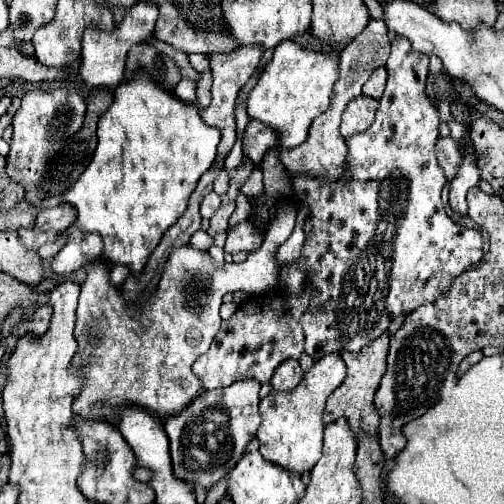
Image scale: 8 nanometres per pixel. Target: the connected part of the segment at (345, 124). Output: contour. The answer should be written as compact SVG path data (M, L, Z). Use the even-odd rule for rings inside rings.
M356 96L354 100L350 100L344 110L344 116L342 116L340 134L344 138L350 138L352 134L364 132L372 124L376 108L378 108L378 100L374 100L374 98Z

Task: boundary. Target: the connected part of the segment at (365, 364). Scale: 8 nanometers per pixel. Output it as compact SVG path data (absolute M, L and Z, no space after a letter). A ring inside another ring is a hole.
M384 332L382 336L378 336L378 340L370 342L366 348L362 348L360 352L340 352L342 360L346 362L348 374L346 380L342 382L342 386L338 386L332 396L326 402L326 410L324 410L324 422L336 422L338 418L348 418L350 428L354 430L356 438L360 434L360 430L368 432L368 434L376 434L378 430L378 422L380 422L380 414L374 406L374 394L380 386L382 376L386 374L386 356L388 356L388 340L390 334Z

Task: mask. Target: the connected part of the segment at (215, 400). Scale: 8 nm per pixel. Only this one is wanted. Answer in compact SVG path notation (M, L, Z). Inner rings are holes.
M240 380L218 392L202 392L188 404L188 408L164 418L164 430L170 438L172 468L180 480L202 484L208 490L234 468L234 464L242 458L246 444L256 436L260 426L258 392L258 380Z

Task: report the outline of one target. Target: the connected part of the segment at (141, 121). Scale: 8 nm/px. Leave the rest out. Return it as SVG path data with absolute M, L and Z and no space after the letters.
M138 72L132 80L122 82L114 90L114 102L98 120L98 146L94 158L82 172L74 188L66 192L66 201L60 199L62 196L47 196L34 210L39 213L62 202L74 204L74 208L78 210L78 222L74 226L84 232L98 232L104 240L102 254L112 264L130 266L134 274L140 274L164 232L184 214L186 202L194 192L196 182L216 158L218 144L218 128L204 124L200 108L196 104L178 100L172 92L164 90L160 84L150 80L146 72Z

